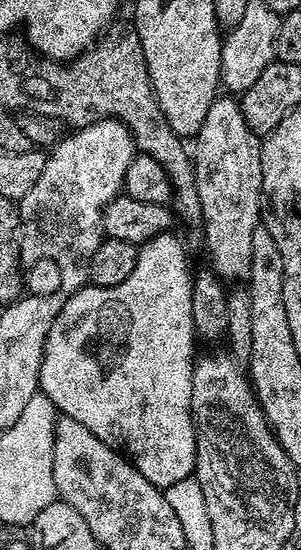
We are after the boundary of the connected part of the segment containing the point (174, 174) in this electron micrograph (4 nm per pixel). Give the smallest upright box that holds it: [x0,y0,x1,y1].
[51,23,204,241]

